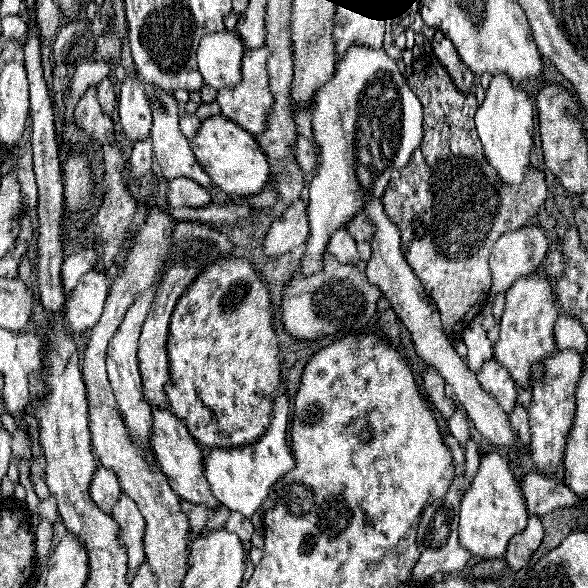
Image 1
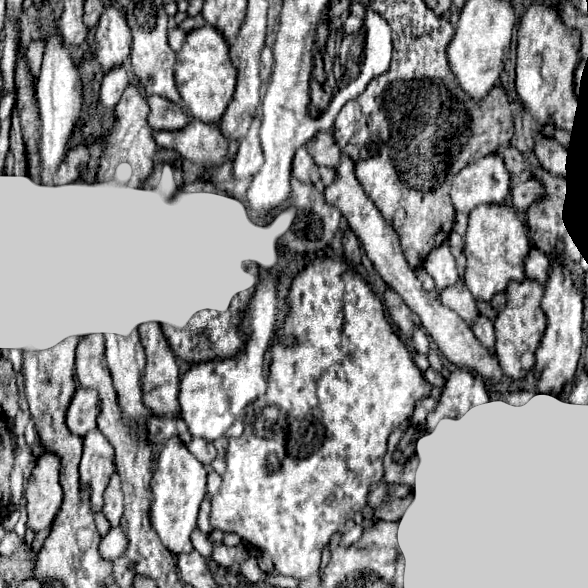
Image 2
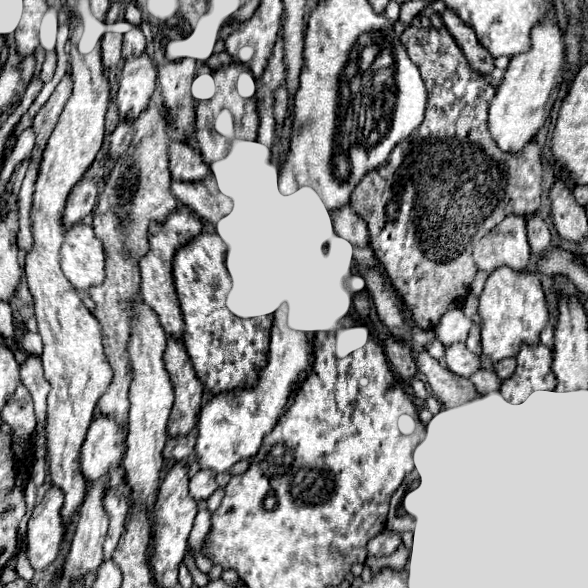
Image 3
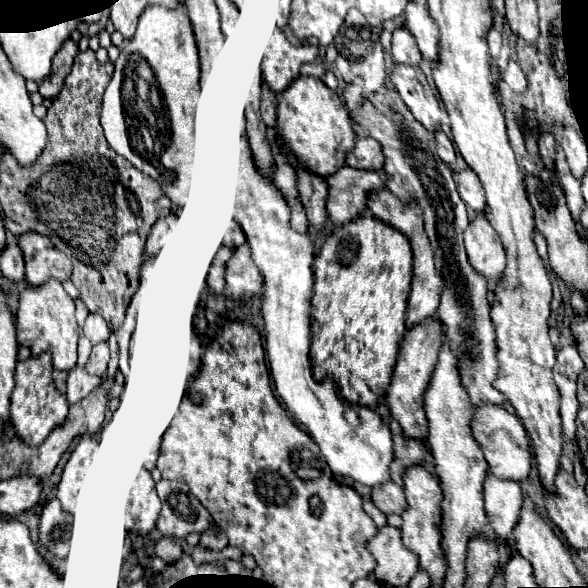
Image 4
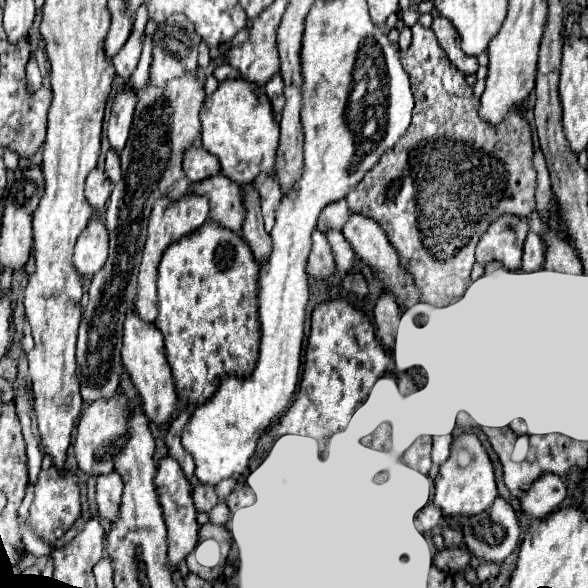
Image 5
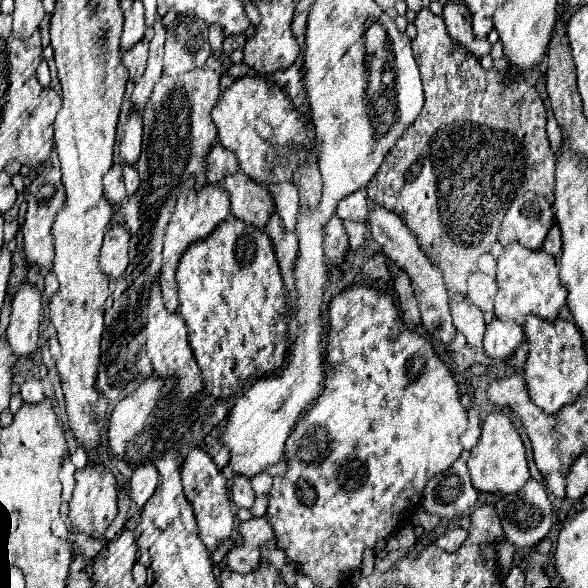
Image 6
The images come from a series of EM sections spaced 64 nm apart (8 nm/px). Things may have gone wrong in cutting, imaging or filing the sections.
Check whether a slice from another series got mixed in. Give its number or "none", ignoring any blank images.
none

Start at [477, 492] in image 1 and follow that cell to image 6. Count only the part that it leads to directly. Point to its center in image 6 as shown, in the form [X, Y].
[499, 464]

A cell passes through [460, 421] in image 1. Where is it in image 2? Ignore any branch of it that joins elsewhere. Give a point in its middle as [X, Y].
[421, 342]

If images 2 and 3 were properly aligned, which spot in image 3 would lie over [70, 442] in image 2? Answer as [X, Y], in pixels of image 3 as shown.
[77, 481]

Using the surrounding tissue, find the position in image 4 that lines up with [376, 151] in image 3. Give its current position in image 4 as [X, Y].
[142, 159]

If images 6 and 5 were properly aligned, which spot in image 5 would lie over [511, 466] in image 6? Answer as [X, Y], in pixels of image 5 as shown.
[477, 487]

